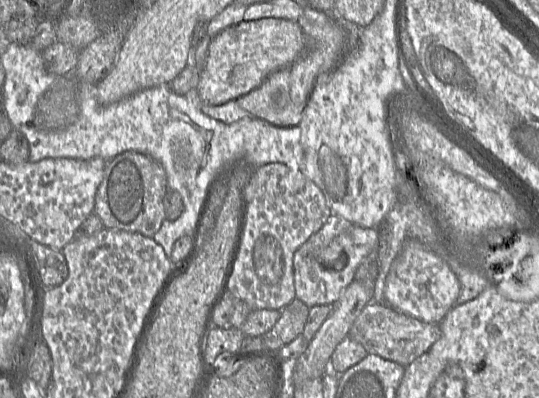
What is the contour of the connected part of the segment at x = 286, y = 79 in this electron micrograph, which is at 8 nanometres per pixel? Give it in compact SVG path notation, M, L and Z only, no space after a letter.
M290 67L274 71L237 103L251 115L278 127L297 126L306 106L296 106L290 95Z

